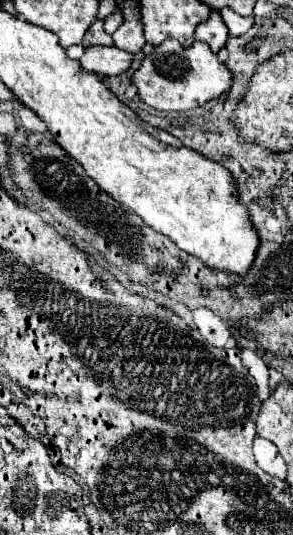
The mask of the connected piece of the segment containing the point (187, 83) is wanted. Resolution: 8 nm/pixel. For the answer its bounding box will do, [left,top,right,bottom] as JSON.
[133,38,231,110]

